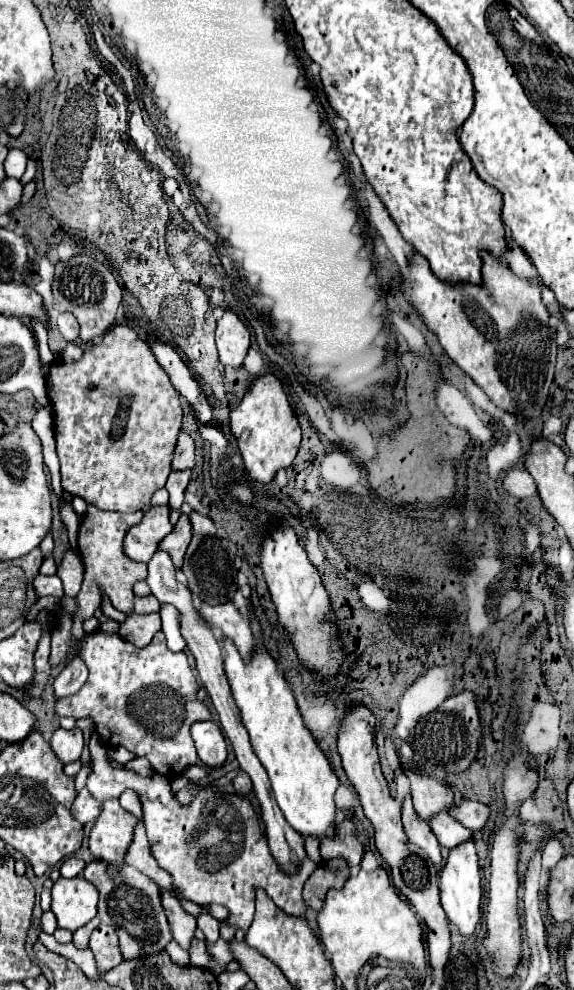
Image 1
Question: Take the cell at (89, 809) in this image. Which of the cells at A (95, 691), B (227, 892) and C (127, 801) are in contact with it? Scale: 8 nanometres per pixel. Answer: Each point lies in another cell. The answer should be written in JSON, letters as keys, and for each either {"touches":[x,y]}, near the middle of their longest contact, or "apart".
{"A":"apart","B":{"touches":[92,795]},"C":"apart"}

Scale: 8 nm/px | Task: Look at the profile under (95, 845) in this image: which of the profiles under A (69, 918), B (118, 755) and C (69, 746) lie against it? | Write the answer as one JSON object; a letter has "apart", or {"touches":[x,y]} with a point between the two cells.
{"A":"apart","B":"apart","C":"apart"}

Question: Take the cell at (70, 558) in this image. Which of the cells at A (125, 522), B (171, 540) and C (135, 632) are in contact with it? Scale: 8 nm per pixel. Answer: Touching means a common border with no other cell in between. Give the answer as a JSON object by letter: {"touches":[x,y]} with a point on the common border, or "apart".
{"A":{"touches":[83,574]},"B":"apart","C":"apart"}

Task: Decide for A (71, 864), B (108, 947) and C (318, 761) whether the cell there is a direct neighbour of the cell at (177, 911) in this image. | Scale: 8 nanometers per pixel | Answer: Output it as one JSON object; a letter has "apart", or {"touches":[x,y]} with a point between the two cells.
{"A":"apart","B":"apart","C":"apart"}

